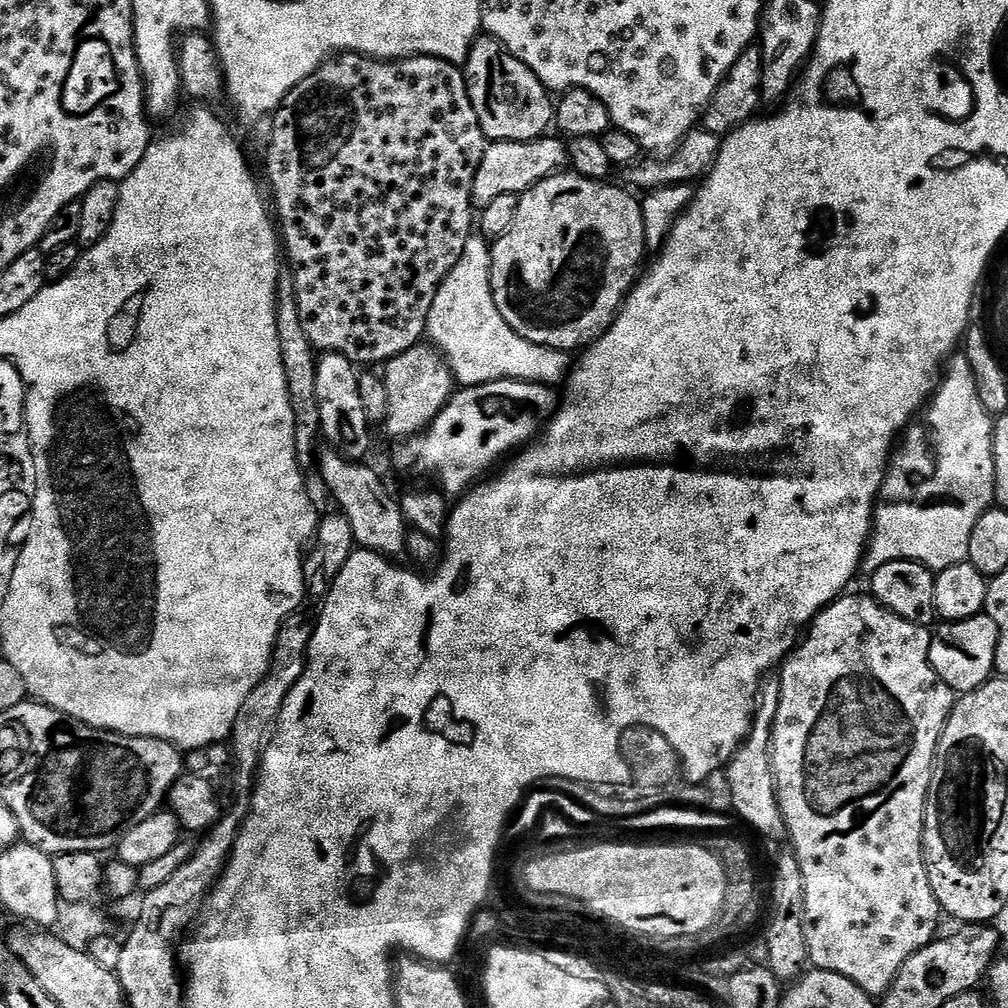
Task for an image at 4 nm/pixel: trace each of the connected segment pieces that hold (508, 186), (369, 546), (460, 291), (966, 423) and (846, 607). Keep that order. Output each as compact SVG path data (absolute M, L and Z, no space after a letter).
M541 138L530 142L489 143L484 153L479 153L478 163L471 178L470 196L481 205L494 202L499 196L519 197L532 188L533 185L547 176L555 176L557 172L568 168L568 152L565 143L558 138L548 140Z
M324 450L320 456L320 480L328 487L328 492L332 495L332 500L337 504L339 515L350 526L352 539L365 552L377 552L380 556L389 558L400 558L405 555L404 538L406 535L406 521L404 512L395 499L387 500L384 497L384 484L380 481L380 476L372 468L367 468L367 463L355 460L346 460L338 452Z
M475 239L463 245L462 255L444 277L444 283L432 295L426 309L426 336L432 339L431 347L446 361L453 381L460 386L489 384L495 380L559 385L570 368L569 353L531 344L504 324L488 285L489 245L483 239Z
M967 355L955 356L951 357L947 365L948 373L947 368L943 373L944 381L942 376L938 387L927 401L922 412L924 417L917 424L912 422L907 425L898 447L891 453L884 479L880 481L879 503L874 508L871 535L862 560L865 569L871 570L895 560L909 560L938 573L955 564L963 564L968 559L970 534L978 518L982 518L986 509L993 507L996 495L992 461L994 420L978 398Z
M849 594L841 595L839 598L820 609L815 616L812 617L807 625L808 633L804 636L804 641L797 646L796 649L787 653L786 659L779 665L778 673L780 672L780 697L776 700L776 708L772 712L772 730L768 742L768 766L772 778L772 790L777 808L780 809L782 818L784 819L784 830L787 839L792 839L792 848L796 851L794 863L798 869L798 879L800 888L804 892L802 901L802 921L804 923L804 941L806 942L806 950L808 958L813 969L822 972L833 972L842 978L846 978L850 982L854 982L854 986L858 986L866 993L867 996L873 998L883 997L888 991L889 986L894 982L894 978L898 974L898 970L905 964L911 956L918 950L922 950L928 944L932 943L937 935L936 923L942 917L942 909L940 903L934 898L934 890L930 890L930 878L926 878L926 870L924 869L924 851L922 850L922 830L924 829L924 807L926 806L926 790L930 786L930 774L932 773L932 759L936 753L936 743L944 729L944 723L948 721L948 715L952 713L952 708L956 705L958 699L957 693L945 686L938 678L938 674L930 666L930 642L932 641L932 632L925 627L924 624L915 624L906 618L898 618L898 614L894 614L890 610L883 608L877 600L873 600L871 595L864 596L848 596Z

